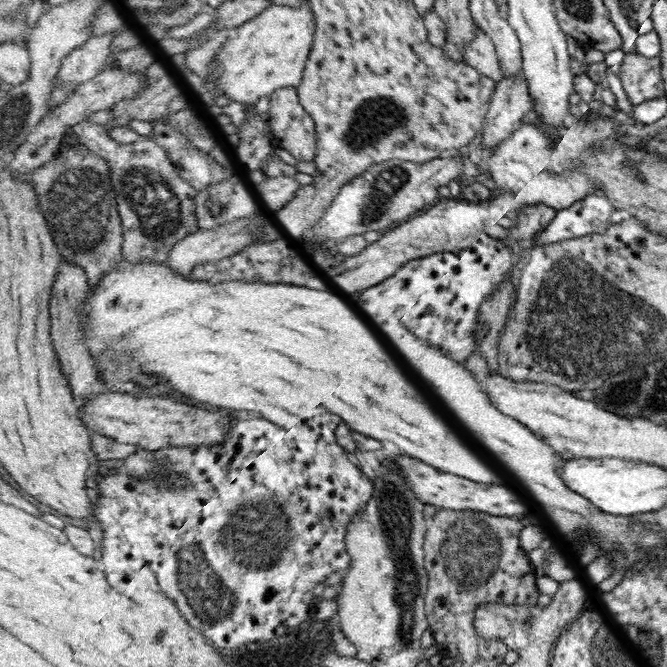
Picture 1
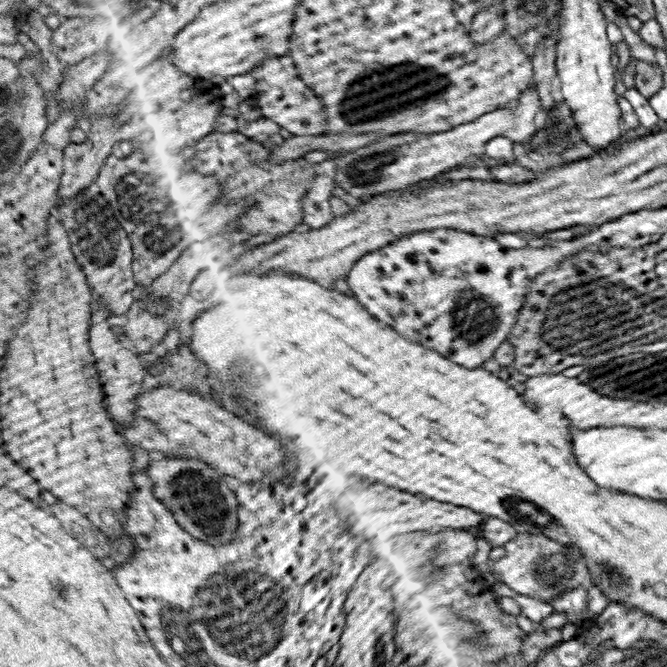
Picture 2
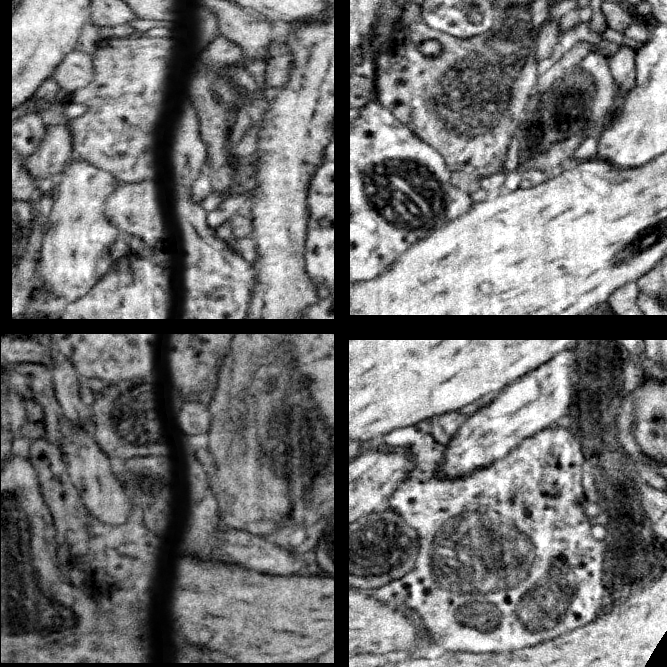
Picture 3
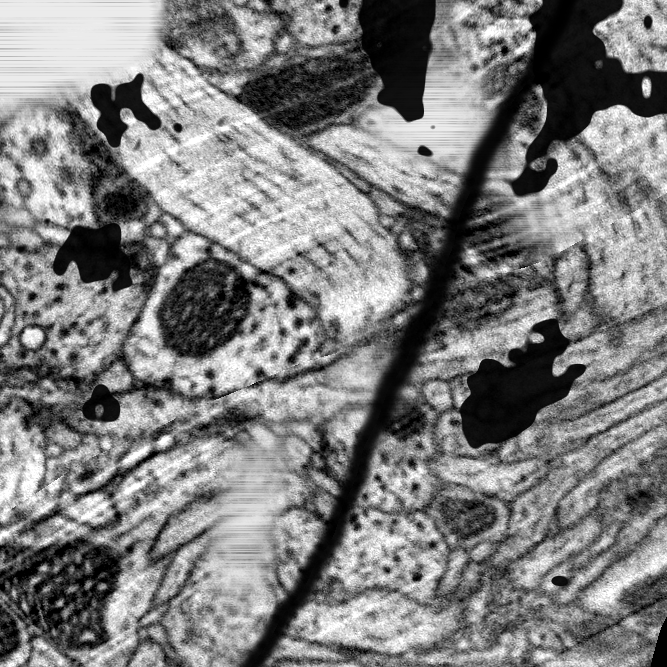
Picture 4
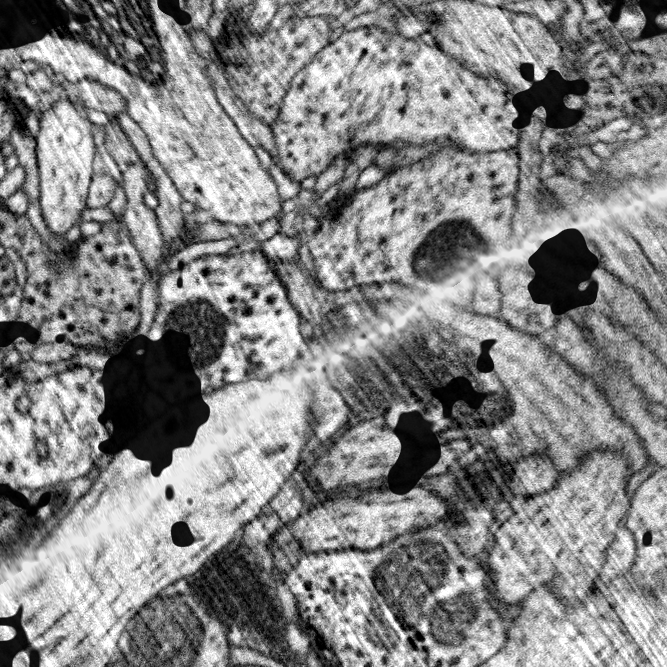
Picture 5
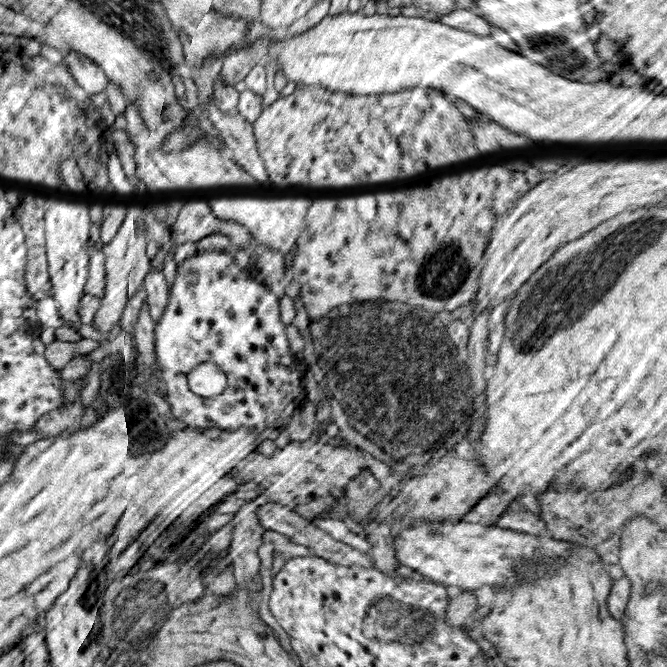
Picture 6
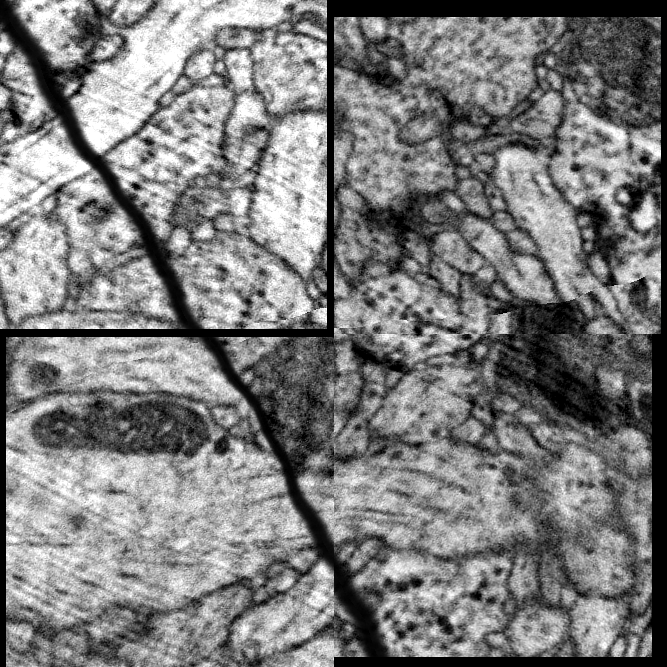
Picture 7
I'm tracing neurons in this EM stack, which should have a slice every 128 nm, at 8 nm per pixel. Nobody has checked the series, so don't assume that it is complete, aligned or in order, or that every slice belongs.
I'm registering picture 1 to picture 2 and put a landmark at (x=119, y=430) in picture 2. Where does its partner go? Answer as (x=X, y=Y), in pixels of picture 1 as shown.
(x=103, y=449)

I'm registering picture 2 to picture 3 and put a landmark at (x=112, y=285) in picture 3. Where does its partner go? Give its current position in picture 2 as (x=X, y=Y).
(x=190, y=90)

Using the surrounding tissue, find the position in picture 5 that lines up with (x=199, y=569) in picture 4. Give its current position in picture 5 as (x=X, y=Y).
(x=230, y=85)

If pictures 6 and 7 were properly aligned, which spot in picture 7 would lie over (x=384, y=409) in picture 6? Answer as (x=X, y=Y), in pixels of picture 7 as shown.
(x=319, y=428)

